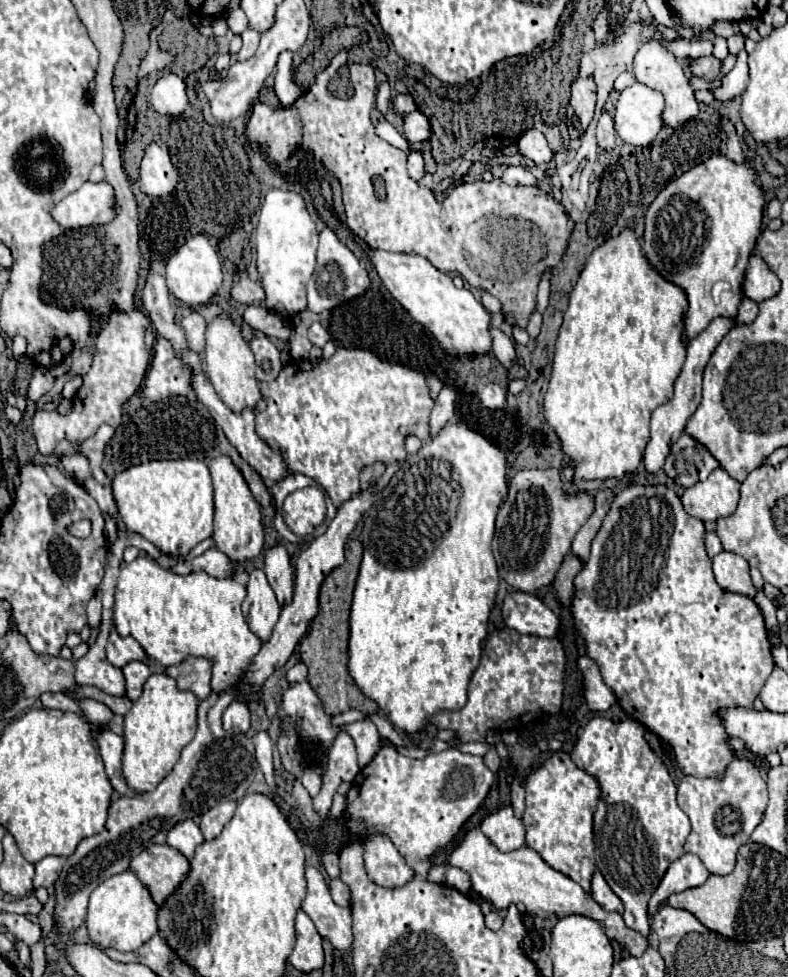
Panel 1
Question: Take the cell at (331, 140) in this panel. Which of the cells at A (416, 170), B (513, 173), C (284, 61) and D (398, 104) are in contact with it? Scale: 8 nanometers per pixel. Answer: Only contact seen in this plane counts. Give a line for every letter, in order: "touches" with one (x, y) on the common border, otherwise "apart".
A: touches (408, 171)
B: touches (516, 185)
C: touches (292, 103)
D: apart

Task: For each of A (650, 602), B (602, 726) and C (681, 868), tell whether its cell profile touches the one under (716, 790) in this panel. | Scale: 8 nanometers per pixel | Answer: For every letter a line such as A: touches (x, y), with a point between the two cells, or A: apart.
A: touches (711, 777)
B: touches (685, 815)
C: touches (701, 861)

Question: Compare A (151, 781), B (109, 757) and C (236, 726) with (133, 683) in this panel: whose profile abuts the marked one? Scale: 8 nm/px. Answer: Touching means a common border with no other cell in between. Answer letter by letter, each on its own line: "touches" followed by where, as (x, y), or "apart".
A: touches (143, 686)
B: apart
C: apart

